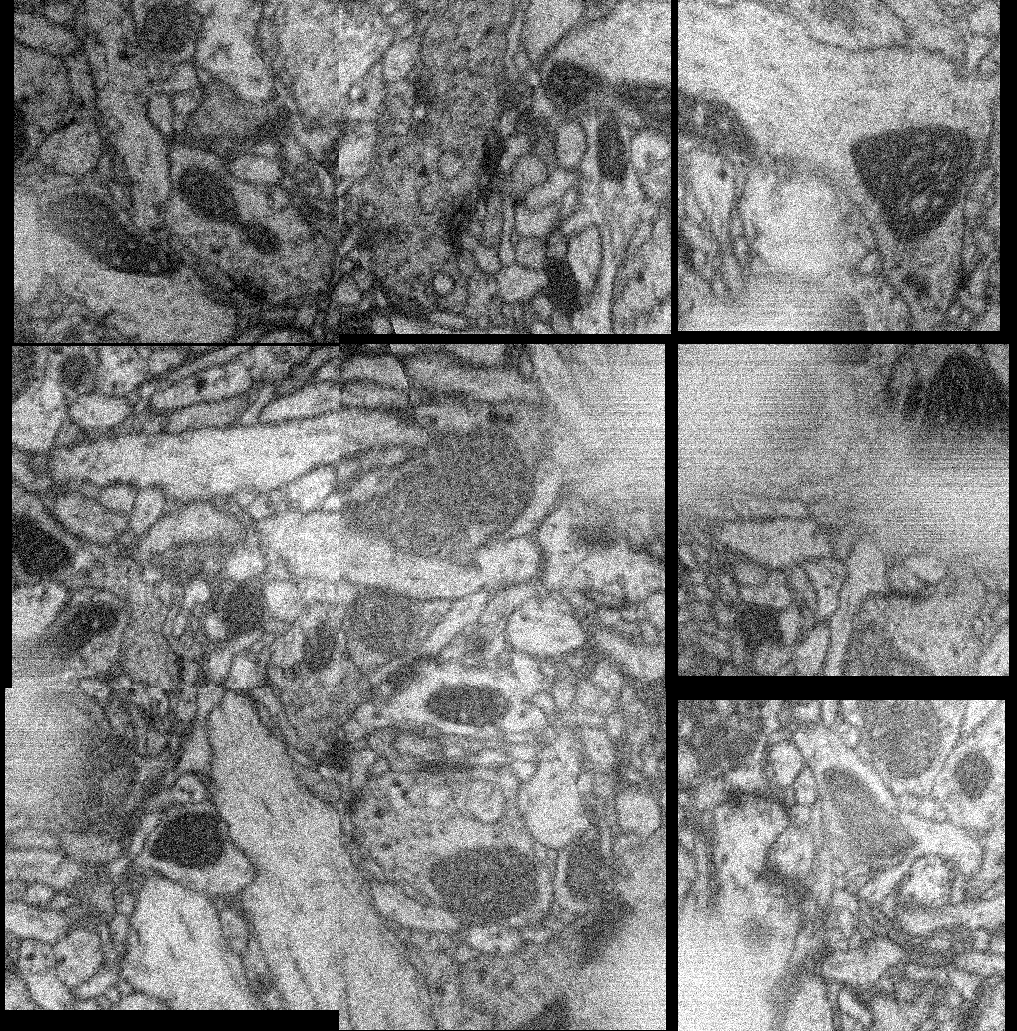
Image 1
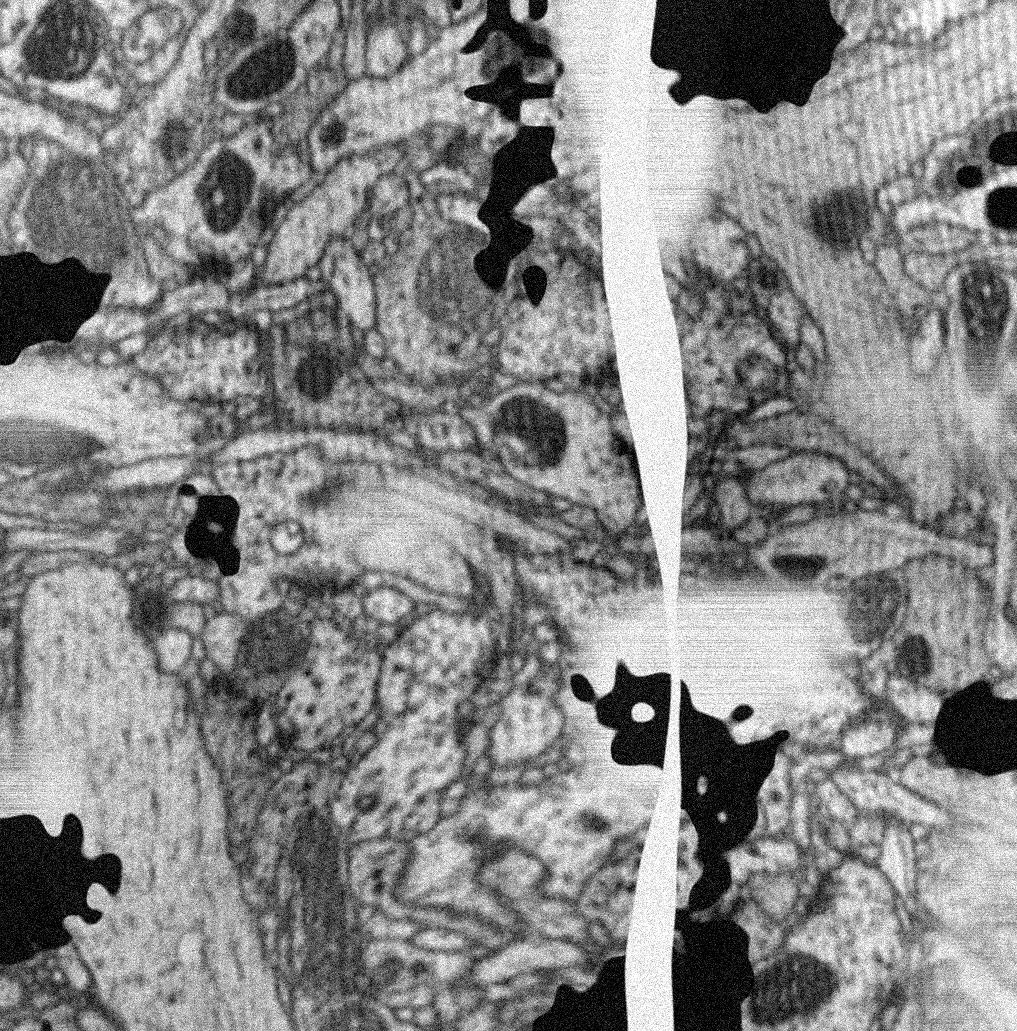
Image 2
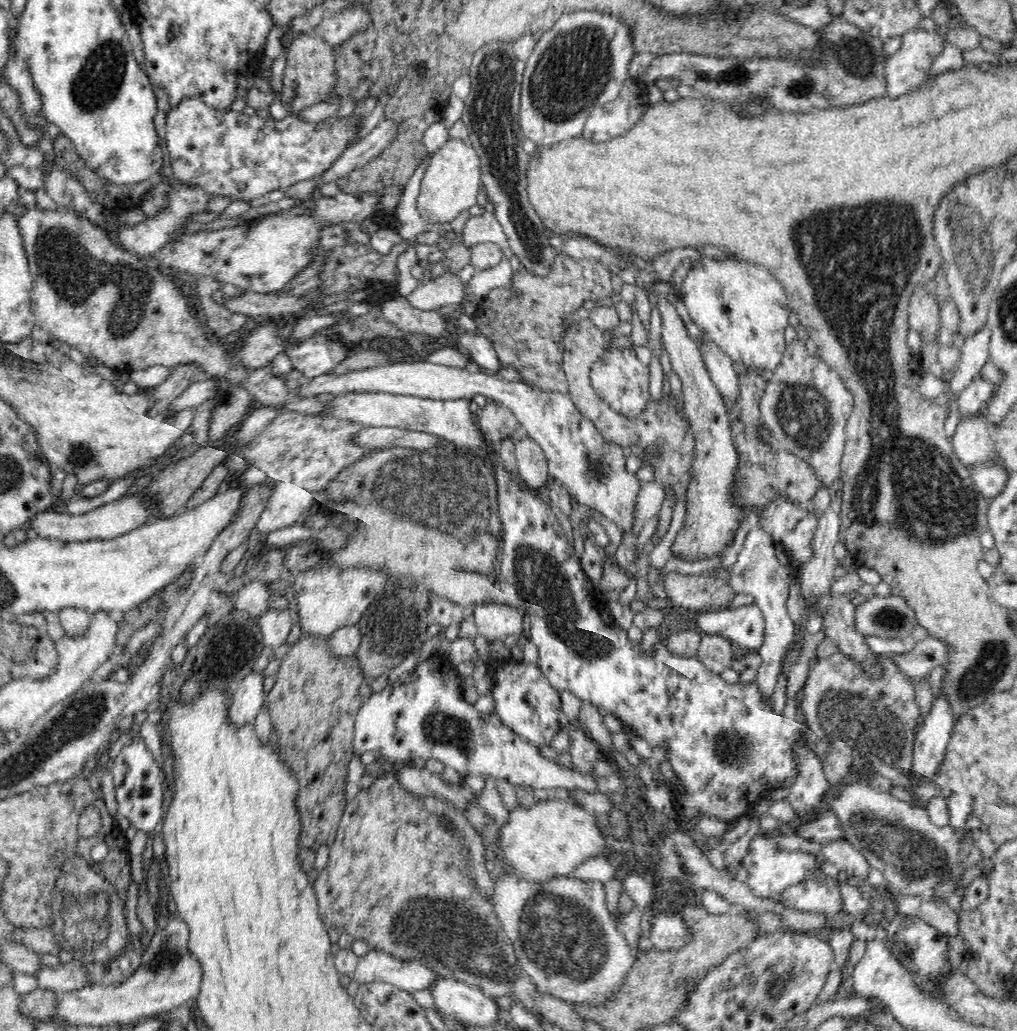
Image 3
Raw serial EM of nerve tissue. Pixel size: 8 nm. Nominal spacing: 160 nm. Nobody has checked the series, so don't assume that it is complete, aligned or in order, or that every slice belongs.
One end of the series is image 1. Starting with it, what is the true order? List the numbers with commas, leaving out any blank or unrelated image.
1, 3, 2

